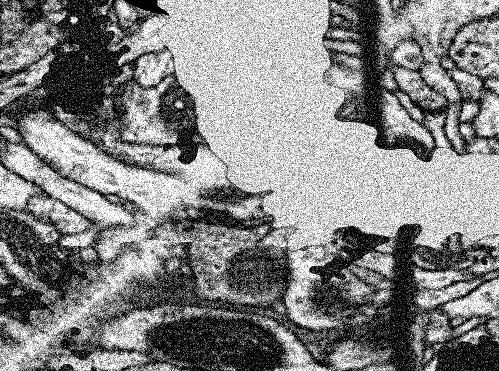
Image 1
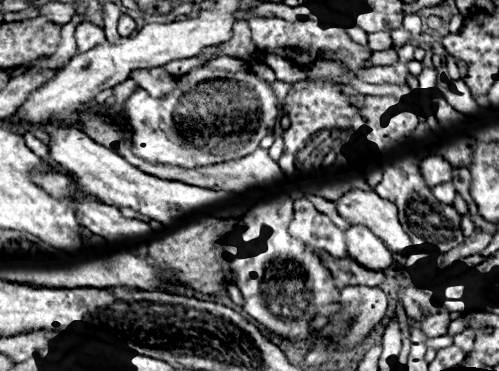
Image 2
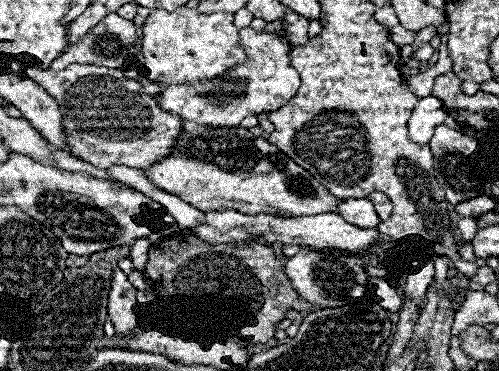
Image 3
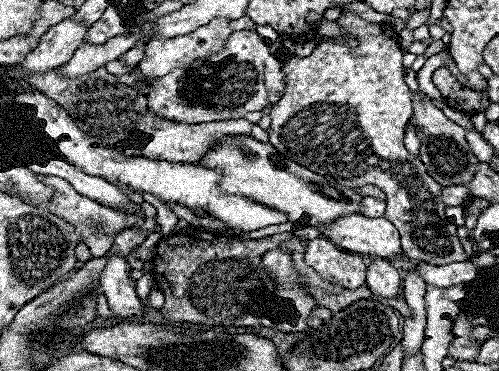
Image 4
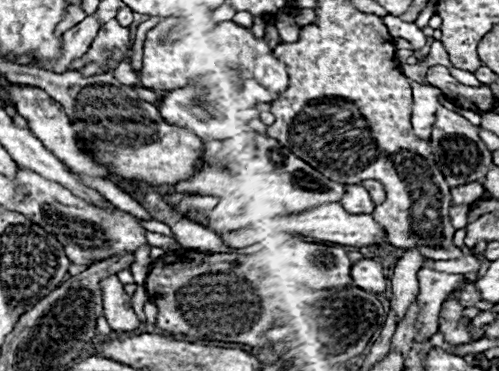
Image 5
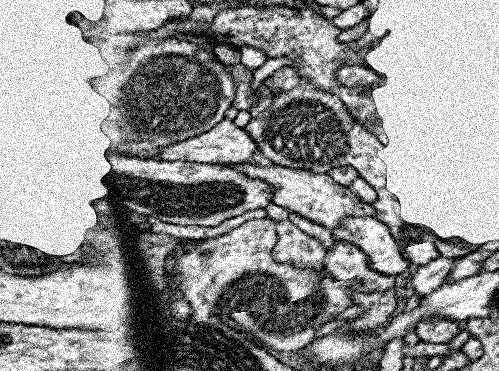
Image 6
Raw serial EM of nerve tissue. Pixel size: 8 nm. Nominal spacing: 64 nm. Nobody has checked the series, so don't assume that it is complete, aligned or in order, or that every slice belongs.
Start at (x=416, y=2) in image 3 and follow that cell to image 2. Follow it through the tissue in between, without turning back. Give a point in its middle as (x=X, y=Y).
(x=379, y=9)

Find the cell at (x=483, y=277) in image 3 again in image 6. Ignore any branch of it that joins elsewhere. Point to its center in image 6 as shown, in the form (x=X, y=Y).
(x=427, y=280)

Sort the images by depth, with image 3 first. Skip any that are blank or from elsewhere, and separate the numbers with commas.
3, 5, 4, 1, 2, 6

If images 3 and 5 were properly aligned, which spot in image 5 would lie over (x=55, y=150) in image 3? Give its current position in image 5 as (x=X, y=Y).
(x=58, y=160)

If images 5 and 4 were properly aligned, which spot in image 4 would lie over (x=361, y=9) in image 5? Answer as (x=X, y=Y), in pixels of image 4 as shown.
(x=373, y=18)

